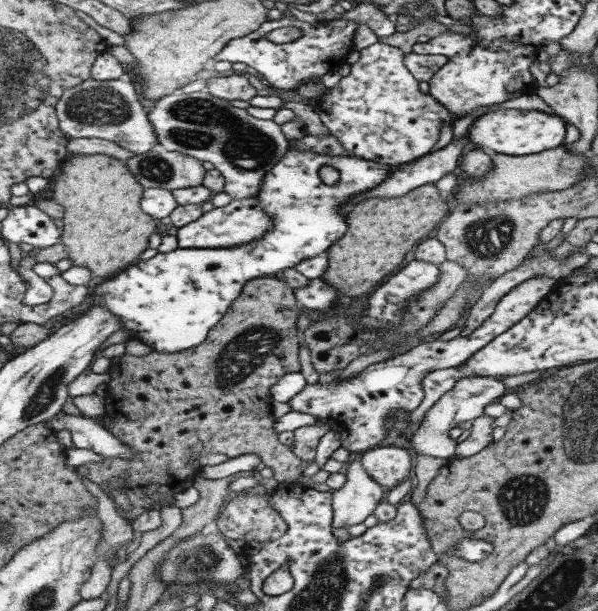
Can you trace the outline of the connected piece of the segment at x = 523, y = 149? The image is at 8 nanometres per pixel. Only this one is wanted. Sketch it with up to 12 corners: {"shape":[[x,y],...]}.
{"shape":[[501,109],[475,118],[468,142],[525,156],[562,145],[562,116]]}

